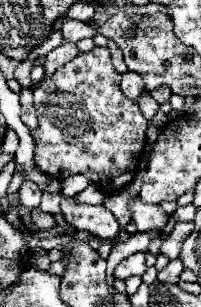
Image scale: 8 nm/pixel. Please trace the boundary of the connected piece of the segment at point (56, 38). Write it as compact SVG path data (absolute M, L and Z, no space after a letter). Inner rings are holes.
M53 31L48 38L40 45L34 48L28 55L27 60L33 62L39 56L46 56L46 54L64 42L61 31Z

